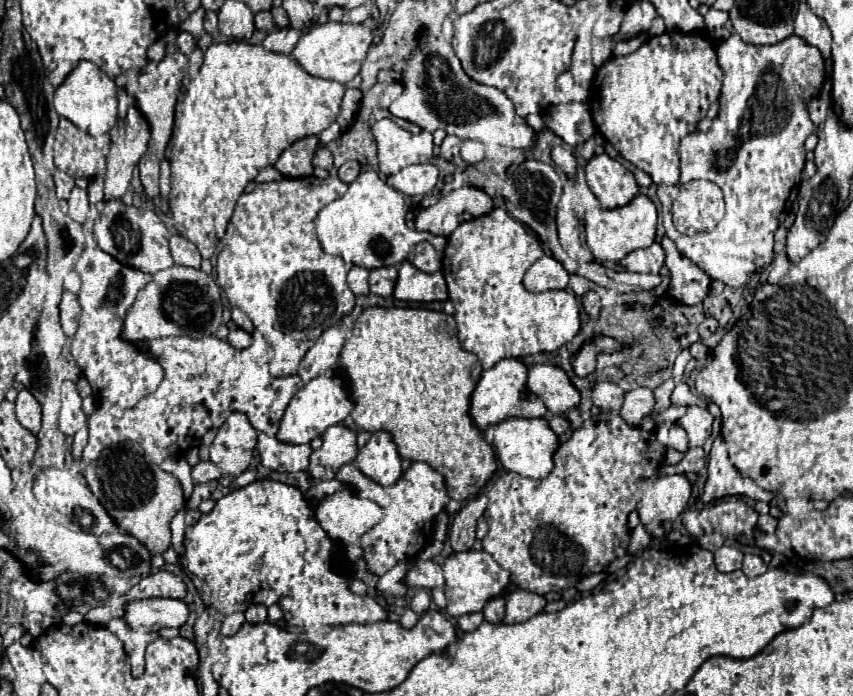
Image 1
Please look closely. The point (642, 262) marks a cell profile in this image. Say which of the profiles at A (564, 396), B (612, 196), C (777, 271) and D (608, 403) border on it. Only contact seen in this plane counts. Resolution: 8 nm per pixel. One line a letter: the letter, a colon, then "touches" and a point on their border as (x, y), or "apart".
A: apart
B: apart
C: apart
D: apart

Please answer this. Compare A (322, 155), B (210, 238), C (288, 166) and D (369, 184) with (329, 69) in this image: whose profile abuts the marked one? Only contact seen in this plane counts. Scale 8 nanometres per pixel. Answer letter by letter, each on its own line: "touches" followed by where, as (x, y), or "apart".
A: apart
B: touches (316, 75)
C: apart
D: apart

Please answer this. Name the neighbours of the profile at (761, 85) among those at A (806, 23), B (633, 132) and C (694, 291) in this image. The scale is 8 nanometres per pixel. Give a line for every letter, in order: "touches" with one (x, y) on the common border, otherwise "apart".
A: touches (808, 44)
B: touches (678, 155)
C: touches (686, 258)

